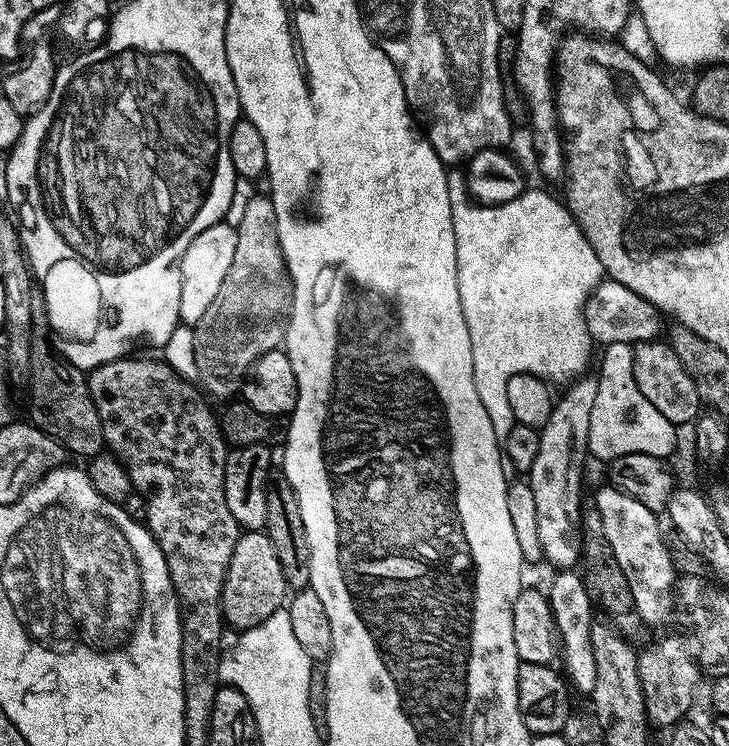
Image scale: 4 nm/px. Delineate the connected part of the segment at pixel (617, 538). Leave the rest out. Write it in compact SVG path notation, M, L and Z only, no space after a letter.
M613 486L597 490L594 506L598 514L602 514L602 530L606 530L606 539L614 550L614 558L618 558L622 574L626 574L626 582L630 582L630 594L634 594L636 613L644 619L645 625L652 626L663 614L664 607L670 604L668 590L674 586L678 576L668 553L669 545L666 540L664 544L664 536L660 533L657 513L651 512L642 502Z

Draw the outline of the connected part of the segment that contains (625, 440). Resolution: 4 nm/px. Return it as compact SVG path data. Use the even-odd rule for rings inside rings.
M614 342L603 345L604 357L600 360L600 376L595 377L598 394L594 394L594 410L590 410L590 438L588 451L593 457L611 462L622 455L648 454L668 458L675 453L676 425L670 423L662 413L638 390L638 382L634 382L633 345L626 342Z

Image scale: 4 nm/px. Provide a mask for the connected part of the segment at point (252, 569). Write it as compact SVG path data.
M248 530L241 534L230 554L230 566L222 586L220 605L225 625L229 629L243 630L266 622L266 618L285 603L288 591L288 583L284 581L282 566L278 562L278 550L274 550L274 542L270 542L267 531Z

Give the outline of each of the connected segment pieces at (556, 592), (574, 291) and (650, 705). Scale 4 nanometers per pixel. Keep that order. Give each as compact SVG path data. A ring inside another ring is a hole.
M560 570L555 575L552 585L546 588L546 595L552 607L552 617L556 623L558 648L562 653L562 660L564 656L565 669L563 668L563 671L575 691L577 688L584 694L590 694L594 690L594 682L596 681L594 646L592 645L594 597L586 590L583 575L579 571Z
M449 179L448 189L450 190L450 206L454 218L458 298L462 302L466 330L470 330L470 346L474 358L474 386L478 390L478 398L482 398L482 406L486 406L486 414L490 414L490 426L494 426L494 434L497 438L503 438L506 434L510 434L512 425L516 423L515 416L510 410L509 399L506 396L507 382L510 381L510 378L525 372L528 375L536 375L553 385L564 383L567 385L587 373L584 371L588 368L588 359L592 356L594 341L591 334L588 333L584 307L587 306L588 299L591 298L594 289L600 285L601 280L605 279L604 267L602 262L598 262L598 254L594 254L594 250L586 242L586 238L574 234L575 224L570 224L570 218L564 218L564 222L546 222L546 206L530 206L530 200L524 194L505 204L481 206L470 199L463 179Z
M668 636L657 644L649 646L645 652L637 655L638 682L644 695L644 712L649 725L665 730L681 723L692 708L692 699L696 696L696 687L702 681L702 673L694 659L693 653L676 636Z

